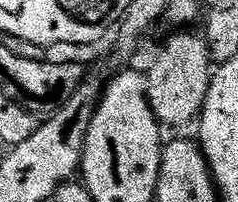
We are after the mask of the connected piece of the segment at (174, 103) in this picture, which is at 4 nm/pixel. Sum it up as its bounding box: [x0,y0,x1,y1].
[146,31,212,126]

